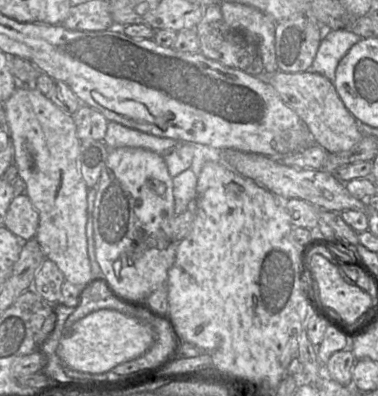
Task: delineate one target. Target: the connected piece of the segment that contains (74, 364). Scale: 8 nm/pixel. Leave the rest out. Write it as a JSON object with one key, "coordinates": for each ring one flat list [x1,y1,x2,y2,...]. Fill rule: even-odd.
{"coordinates":[[100,309,81,318,70,328,64,328,56,354,72,370,102,374,122,363,139,358,155,341,156,333,149,323,113,309]]}

